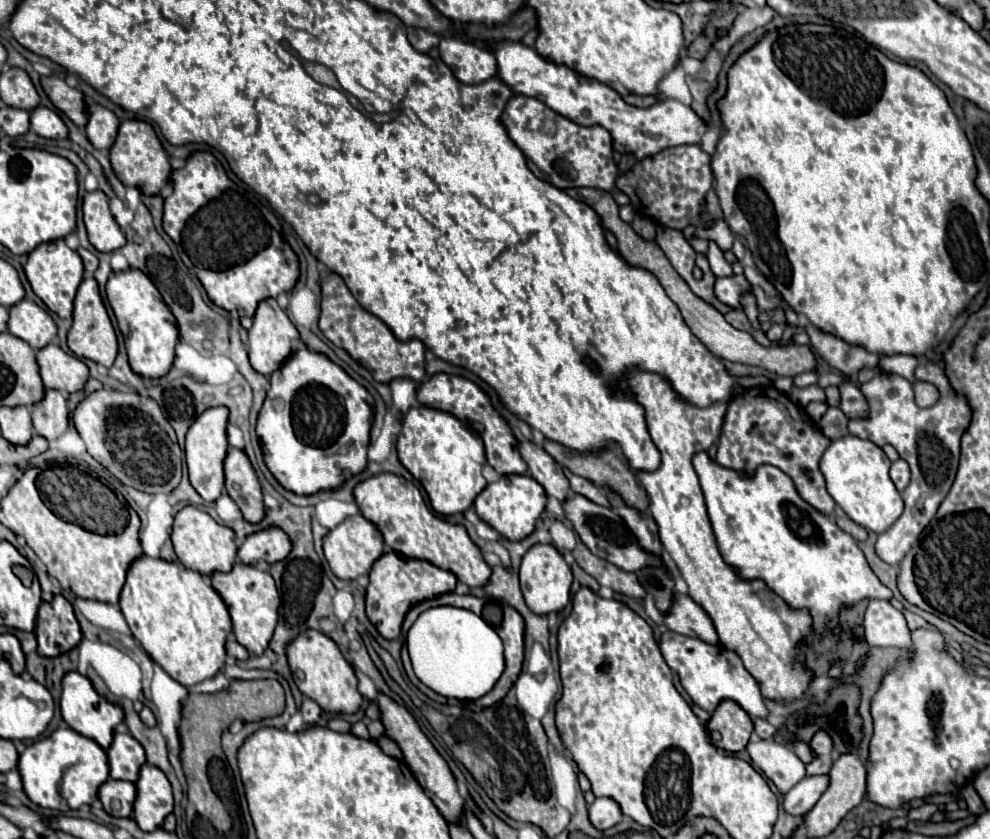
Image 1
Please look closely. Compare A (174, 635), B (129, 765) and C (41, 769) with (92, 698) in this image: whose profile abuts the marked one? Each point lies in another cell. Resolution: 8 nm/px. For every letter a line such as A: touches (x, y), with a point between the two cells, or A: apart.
A: apart
B: touches (112, 739)
C: touches (85, 736)

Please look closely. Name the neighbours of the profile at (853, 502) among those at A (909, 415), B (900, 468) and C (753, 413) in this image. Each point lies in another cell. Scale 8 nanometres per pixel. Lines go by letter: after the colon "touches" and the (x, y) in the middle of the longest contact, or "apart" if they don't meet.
A: touches (898, 517)
B: touches (892, 479)
C: touches (824, 476)

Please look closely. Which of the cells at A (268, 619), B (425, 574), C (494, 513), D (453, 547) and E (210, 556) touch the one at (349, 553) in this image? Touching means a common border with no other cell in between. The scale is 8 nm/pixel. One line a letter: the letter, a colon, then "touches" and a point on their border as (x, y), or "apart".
A: apart
B: touches (374, 561)
C: apart
D: touches (376, 527)
E: apart

